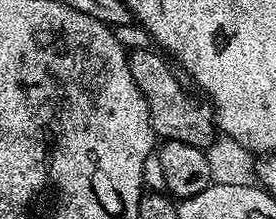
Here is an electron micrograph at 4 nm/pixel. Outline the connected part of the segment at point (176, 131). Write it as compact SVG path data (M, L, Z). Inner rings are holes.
M132 49L129 54L133 80L137 84L137 88L141 88L141 92L149 104L151 127L160 139L168 142L181 140L185 144L193 144L193 148L206 151L207 145L214 140L215 134L217 135L215 112L211 109L211 103L200 100L194 106L190 96L187 95L186 88L179 83L180 75L178 73L175 75L171 71L172 63L162 53L151 50Z

